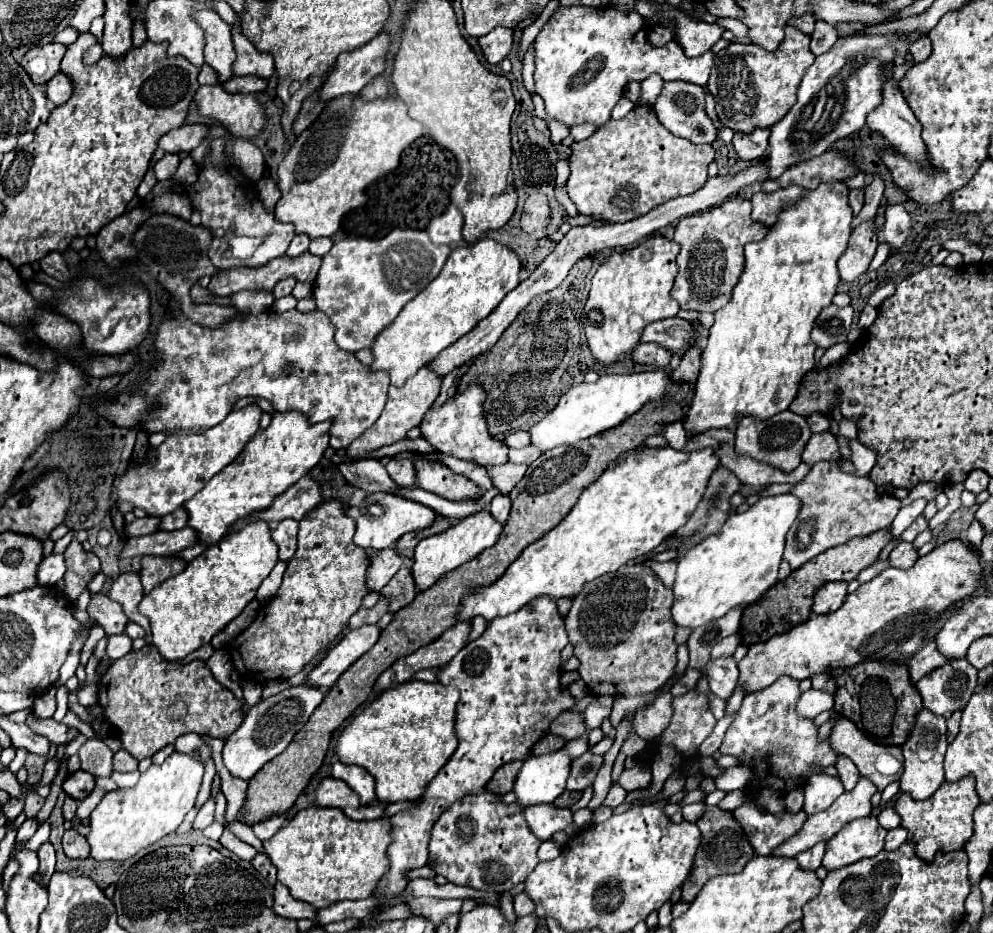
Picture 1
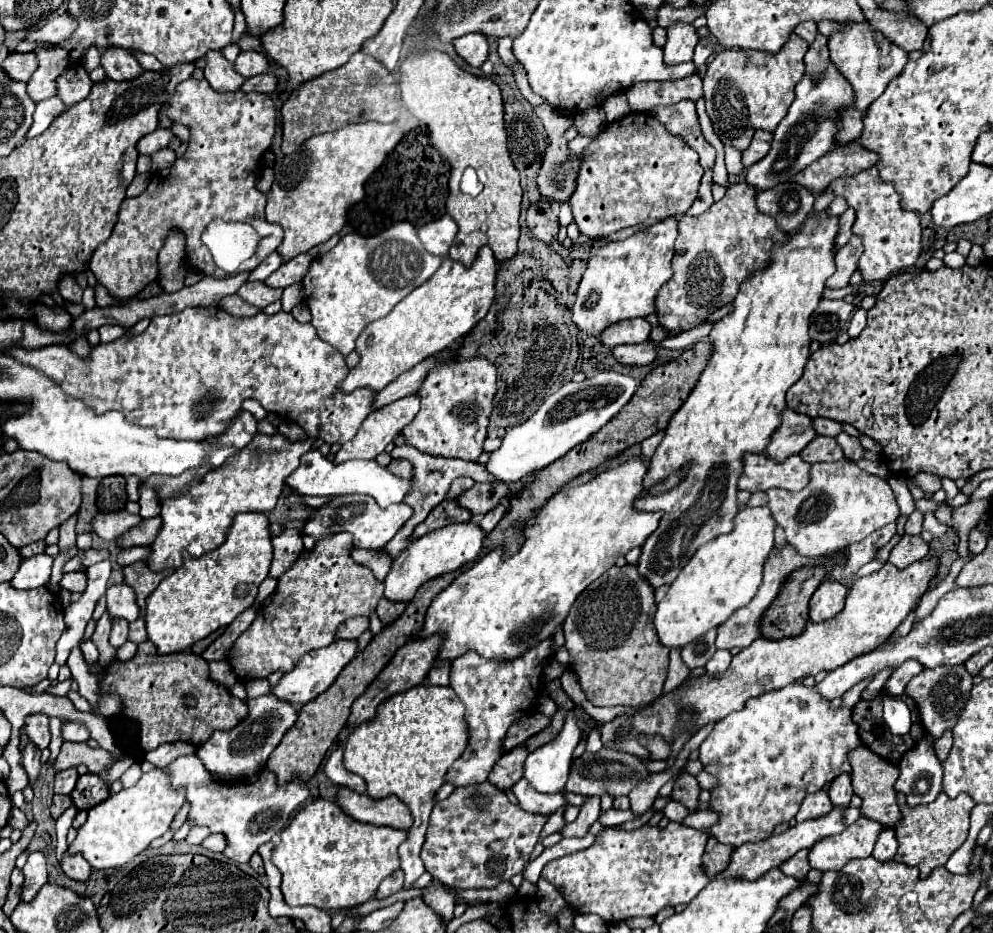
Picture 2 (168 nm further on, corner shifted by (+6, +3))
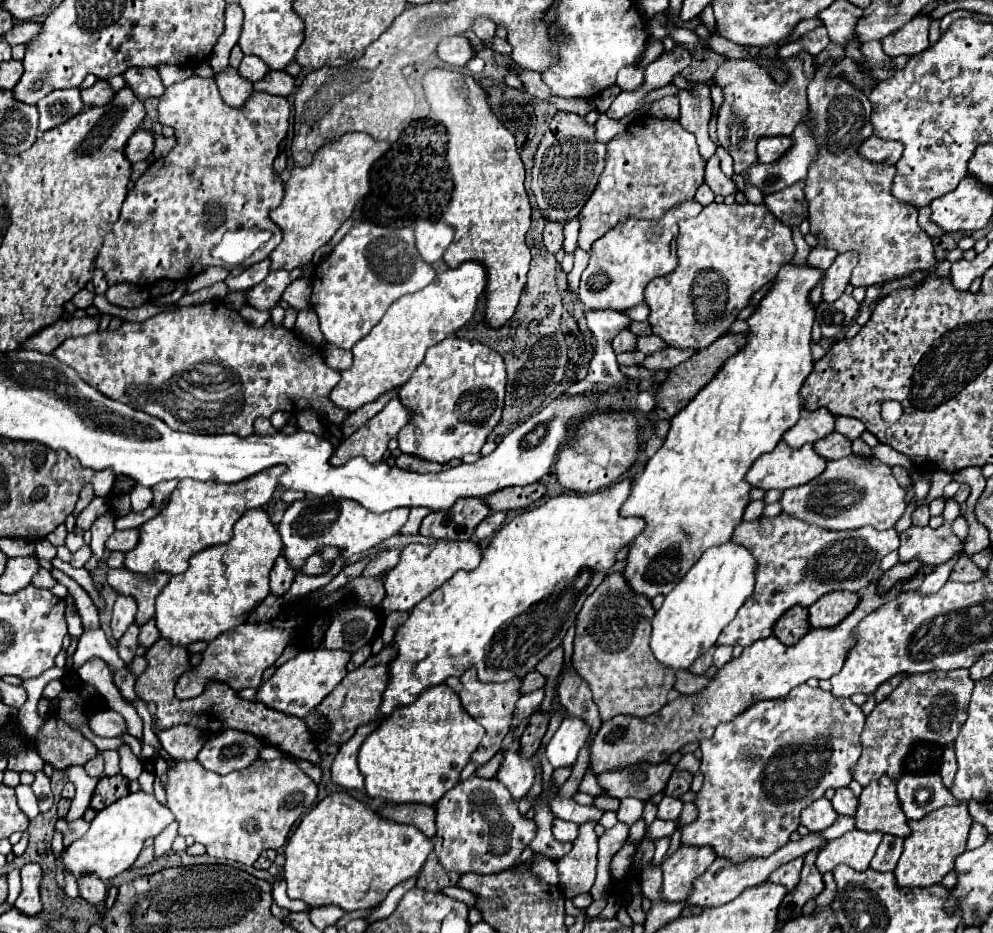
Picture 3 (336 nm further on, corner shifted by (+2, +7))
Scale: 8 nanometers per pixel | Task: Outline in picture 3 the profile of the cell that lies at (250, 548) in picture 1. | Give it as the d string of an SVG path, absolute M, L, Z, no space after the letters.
M263 509L245 513L233 529L233 539L223 545L207 547L191 557L189 569L181 575L169 579L161 597L157 597L155 623L163 639L173 641L173 645L189 645L195 641L213 641L217 635L241 625L257 609L257 605L269 595L269 571L275 565L275 559L281 555L281 535L277 527L269 521Z

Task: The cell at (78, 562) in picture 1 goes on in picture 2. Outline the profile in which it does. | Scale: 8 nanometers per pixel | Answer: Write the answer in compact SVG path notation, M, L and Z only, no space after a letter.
M69 517L69 521L65 521L61 527L61 533L59 533L59 551L61 553L65 553L67 549L71 549L71 547L75 547L75 537L77 537L77 533L75 533L75 517Z

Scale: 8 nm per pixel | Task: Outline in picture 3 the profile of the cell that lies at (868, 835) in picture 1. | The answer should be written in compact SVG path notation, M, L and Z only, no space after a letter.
M859 829L847 831L845 835L823 845L815 865L821 873L833 871L841 863L853 867L855 871L865 871L875 855L877 845L881 843L881 837L881 833L861 833Z

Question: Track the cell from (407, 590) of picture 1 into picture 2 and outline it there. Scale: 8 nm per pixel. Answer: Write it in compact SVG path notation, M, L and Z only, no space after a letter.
M381 599L379 603L377 603L377 615L379 615L379 619L381 619L381 623L383 625L389 625L391 621L395 621L403 611L405 611L405 603L403 601L389 601L389 599Z

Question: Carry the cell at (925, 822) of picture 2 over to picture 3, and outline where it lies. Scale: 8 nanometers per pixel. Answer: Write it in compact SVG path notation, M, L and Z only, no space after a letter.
M965 803L955 807L941 807L921 821L909 821L911 837L905 839L901 859L895 869L895 881L899 887L929 887L943 881L943 877L953 869L953 861L957 855L965 851L969 827L973 819L967 811Z

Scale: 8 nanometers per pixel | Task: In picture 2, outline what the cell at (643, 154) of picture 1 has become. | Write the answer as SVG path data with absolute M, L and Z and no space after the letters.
M631 113L611 127L625 131L609 141L601 141L603 135L593 137L581 155L575 191L569 199L581 235L607 239L611 233L645 219L685 215L697 199L703 177L697 151L689 149L681 137L673 137L651 113Z

